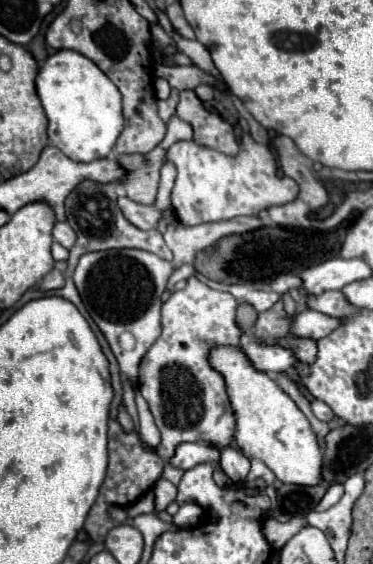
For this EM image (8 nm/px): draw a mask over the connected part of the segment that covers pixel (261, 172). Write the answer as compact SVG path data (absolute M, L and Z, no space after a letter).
M250 134L242 136L240 152L236 156L228 156L188 140L176 142L168 150L166 158L178 168L172 190L172 208L182 224L204 224L244 214L258 214L260 210L276 204L276 198L272 196L286 196L288 202L298 192L298 188L294 190L294 182L290 178L278 178L278 162L274 152L268 146L254 142Z

